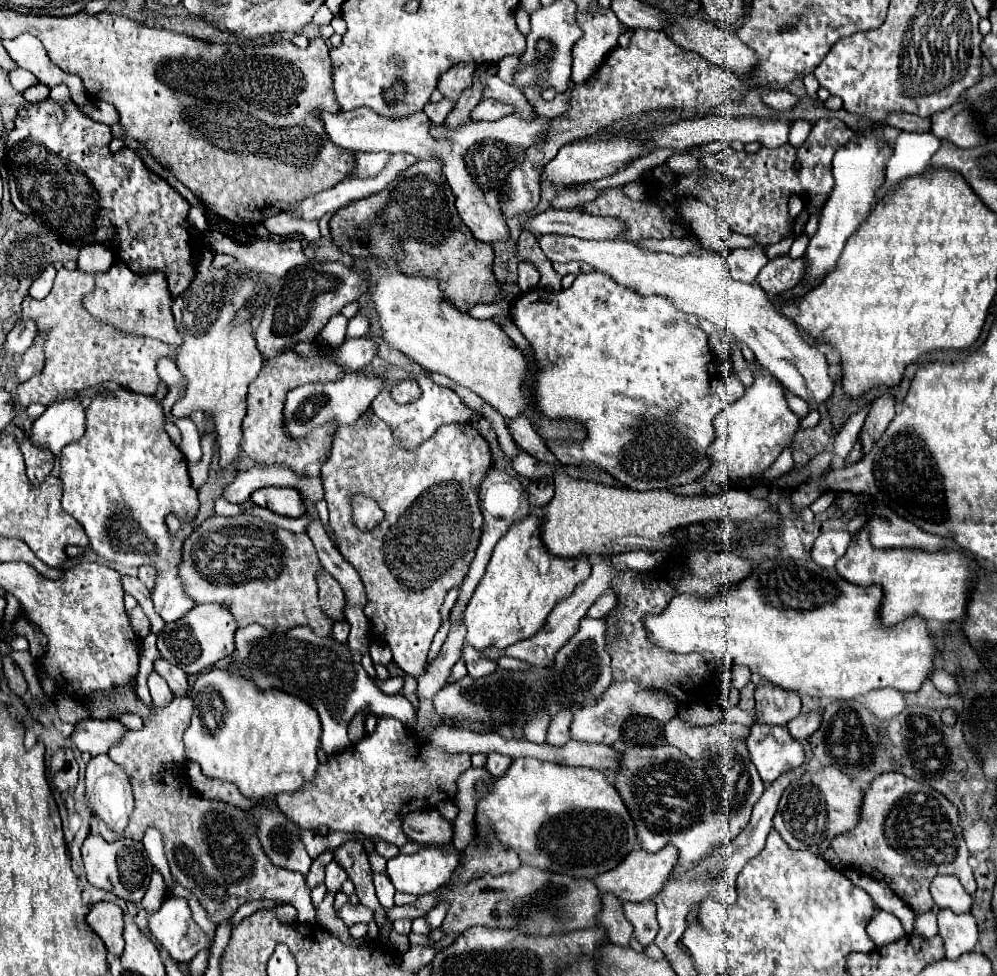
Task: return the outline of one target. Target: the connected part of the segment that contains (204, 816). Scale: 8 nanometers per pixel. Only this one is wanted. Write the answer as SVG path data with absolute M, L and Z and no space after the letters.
M174 697L166 707L154 707L142 729L126 729L122 739L110 747L108 757L124 767L132 781L136 807L122 835L106 829L102 821L98 827L100 835L106 841L120 838L141 841L143 836L133 836L133 831L142 832L146 825L154 825L164 837L164 851L174 879L200 899L200 905L214 925L228 921L240 905L254 899L290 903L298 911L298 923L316 925L316 909L310 901L304 877L270 865L254 833L254 823L246 819L244 811L198 797L184 781L184 775L176 773L178 765L188 761L184 755L182 731L190 725L190 717L192 701L188 697Z

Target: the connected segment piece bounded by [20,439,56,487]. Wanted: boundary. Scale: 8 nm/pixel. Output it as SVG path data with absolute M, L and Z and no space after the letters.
M24 439L20 445L20 451L26 461L26 475L32 483L32 487L38 487L46 477L52 475L52 467L54 467L56 459L54 459L54 455L50 455L50 451L40 451L30 445L32 443L28 439Z

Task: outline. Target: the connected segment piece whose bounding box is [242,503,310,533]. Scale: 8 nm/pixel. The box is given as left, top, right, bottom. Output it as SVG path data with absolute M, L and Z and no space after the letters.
M246 503L246 509L242 511L246 515L254 515L254 517L260 517L262 521L270 523L270 525L276 525L277 527L287 529L294 533L301 533L306 530L310 518L303 515L298 518L284 517L282 515L277 515L272 513L270 509L264 509L264 507L256 507L256 505L248 505Z

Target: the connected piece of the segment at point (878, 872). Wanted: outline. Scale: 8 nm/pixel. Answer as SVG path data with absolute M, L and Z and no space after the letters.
M882 773L870 783L864 791L858 825L834 837L832 849L846 867L886 881L894 895L918 915L934 905L928 887L936 875L952 875L970 895L976 893L956 807L938 791L900 773Z

